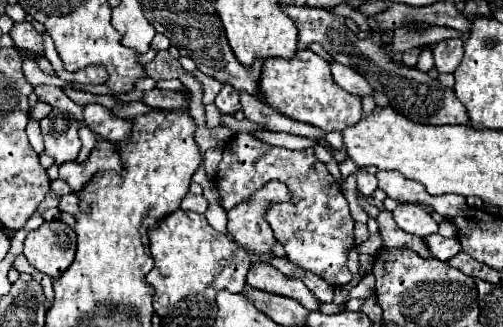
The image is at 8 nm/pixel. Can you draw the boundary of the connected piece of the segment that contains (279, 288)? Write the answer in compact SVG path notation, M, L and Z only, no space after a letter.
M266 262L252 264L252 268L248 270L248 276L246 276L246 284L250 284L252 288L258 288L258 290L272 292L272 294L296 298L308 310L318 310L318 304L320 304L318 298L304 286L302 280L286 276Z

